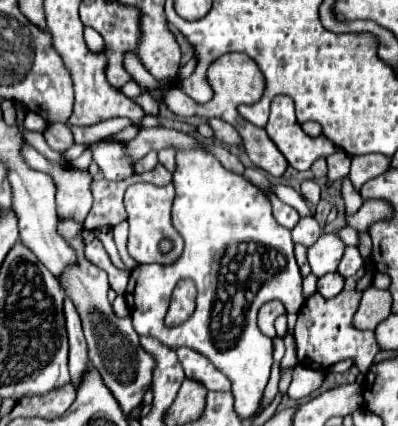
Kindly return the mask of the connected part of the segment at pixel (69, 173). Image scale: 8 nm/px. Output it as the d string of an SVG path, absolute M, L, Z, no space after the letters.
M22 146L22 158L30 162L36 170L48 172L56 182L56 204L58 204L58 216L60 218L74 218L78 224L84 222L90 206L92 206L92 194L90 194L90 174L72 170L66 164L50 164L44 156L40 156L32 146Z

